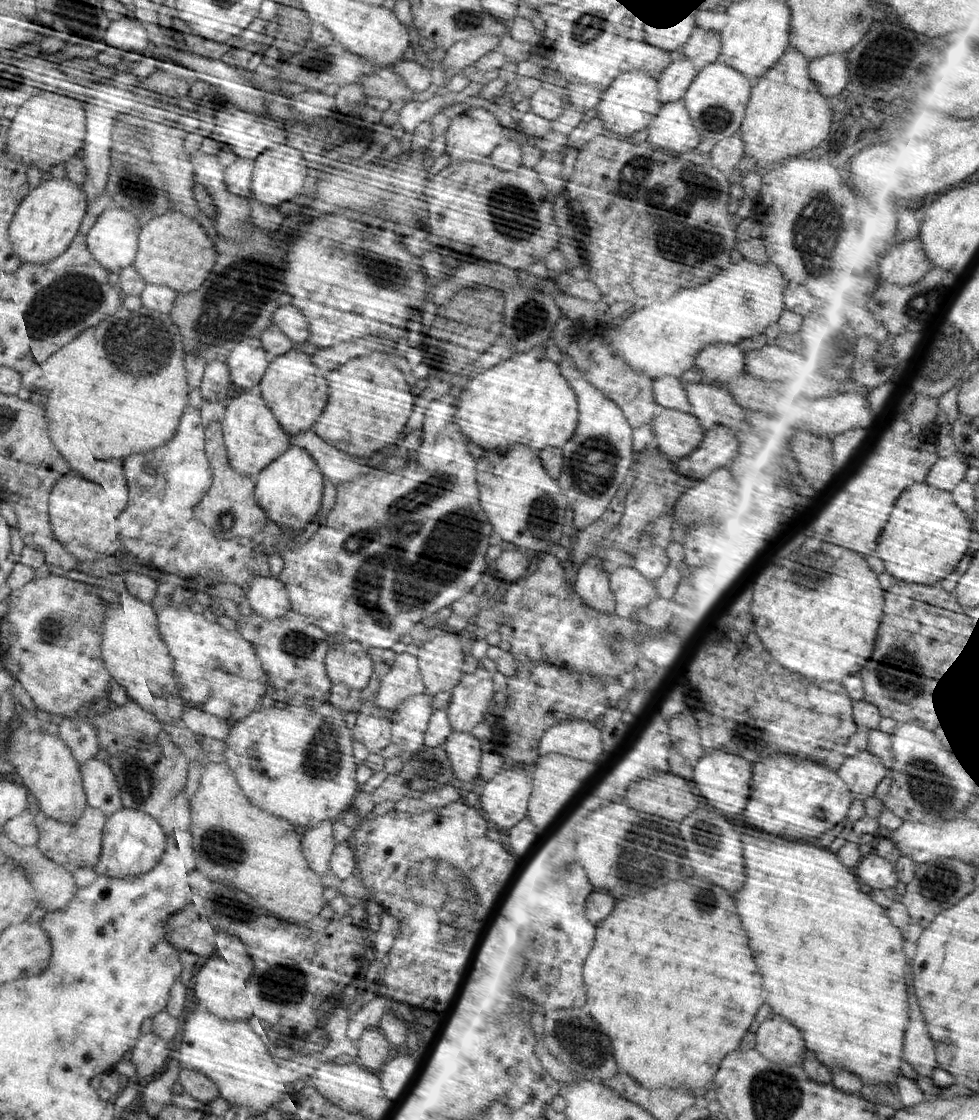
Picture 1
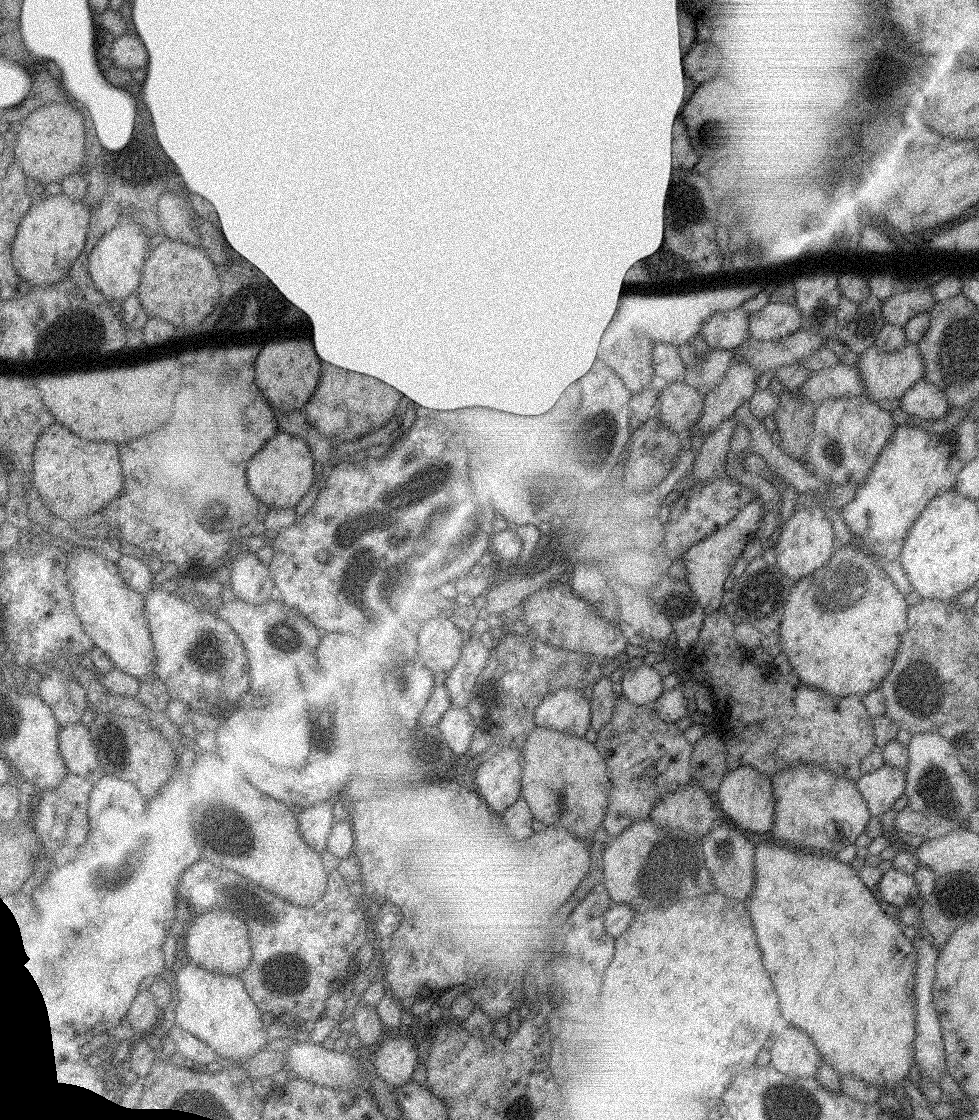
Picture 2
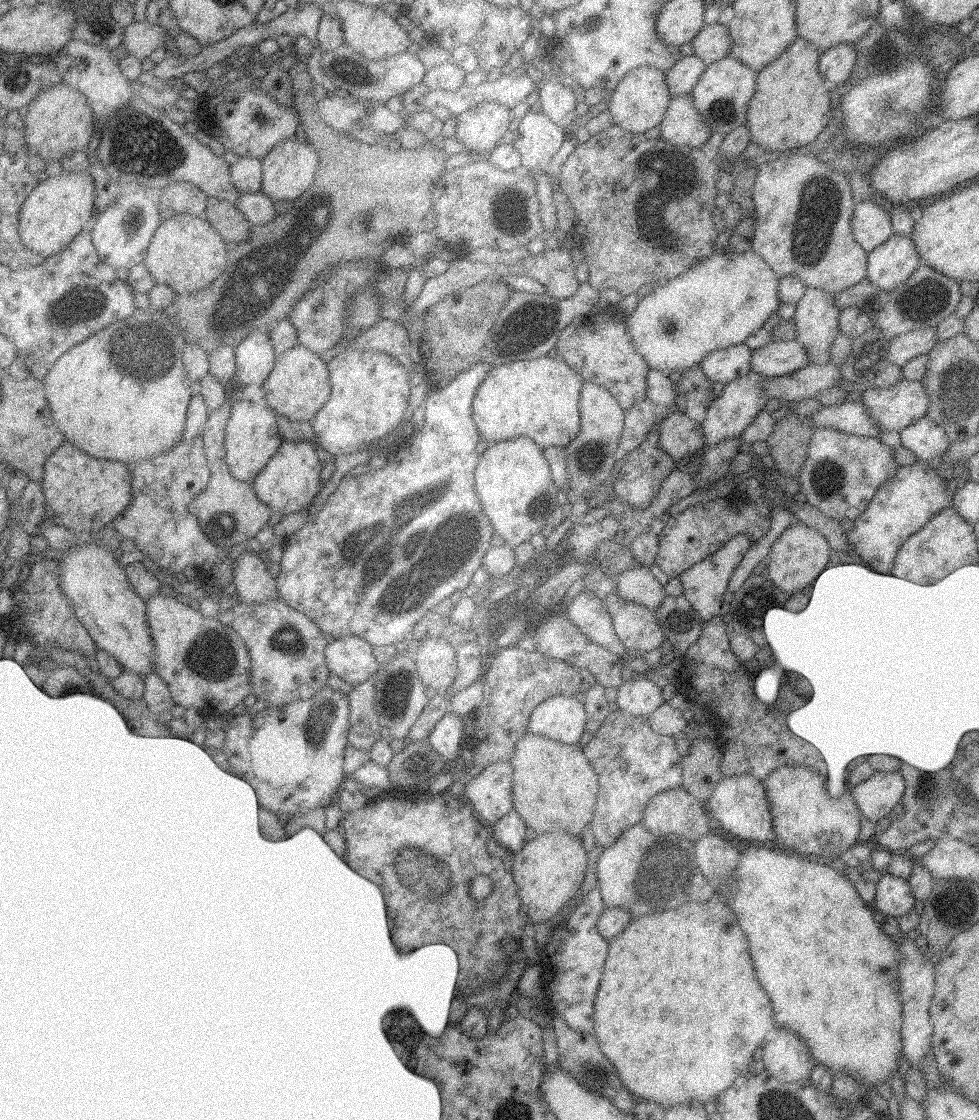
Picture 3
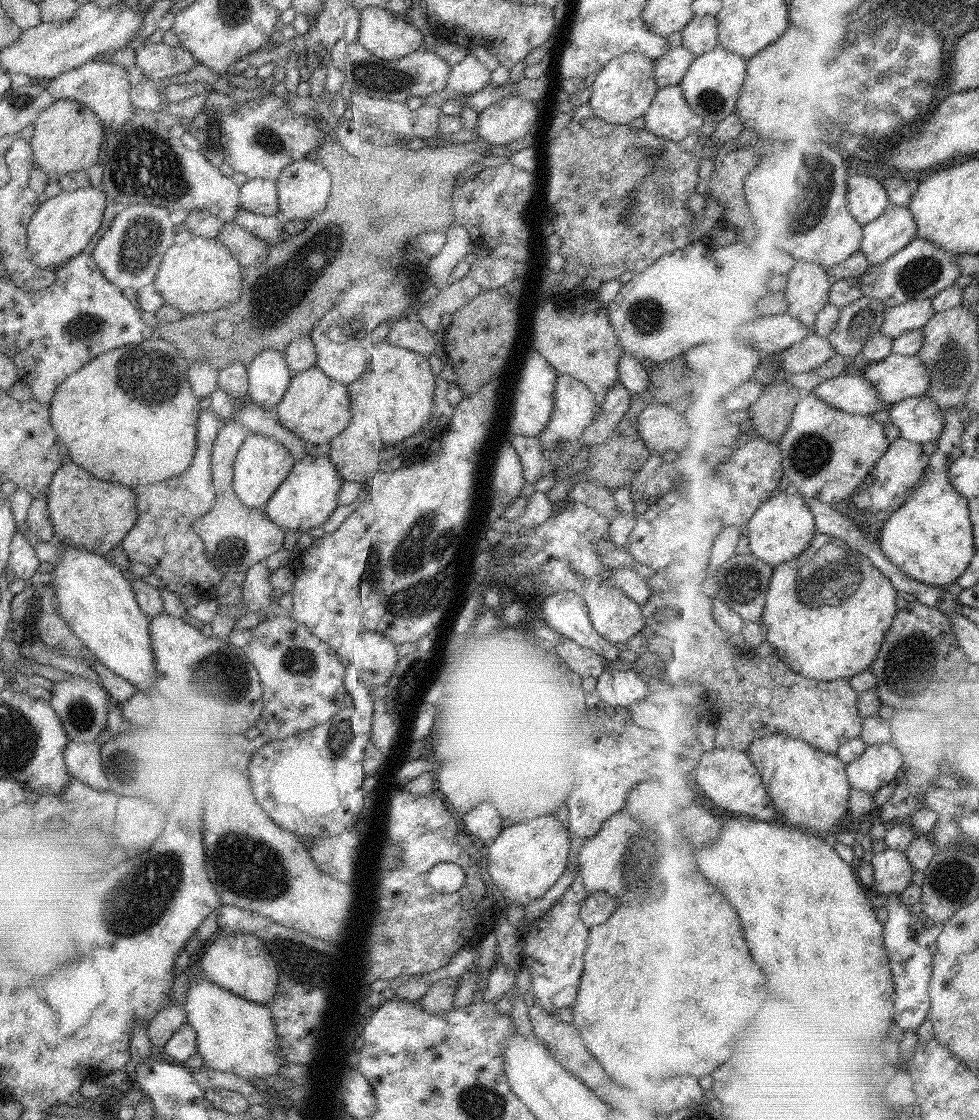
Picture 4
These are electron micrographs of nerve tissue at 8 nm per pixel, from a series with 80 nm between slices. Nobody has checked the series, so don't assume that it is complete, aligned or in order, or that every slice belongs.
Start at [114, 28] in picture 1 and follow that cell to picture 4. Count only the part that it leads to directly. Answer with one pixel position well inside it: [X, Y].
[158, 61]

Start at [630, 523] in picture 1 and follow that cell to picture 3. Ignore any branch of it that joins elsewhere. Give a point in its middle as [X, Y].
[644, 470]

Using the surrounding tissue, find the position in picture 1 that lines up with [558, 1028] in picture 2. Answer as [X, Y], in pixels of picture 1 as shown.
[542, 1010]

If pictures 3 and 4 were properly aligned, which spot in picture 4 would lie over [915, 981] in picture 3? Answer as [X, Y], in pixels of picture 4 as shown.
[912, 959]

